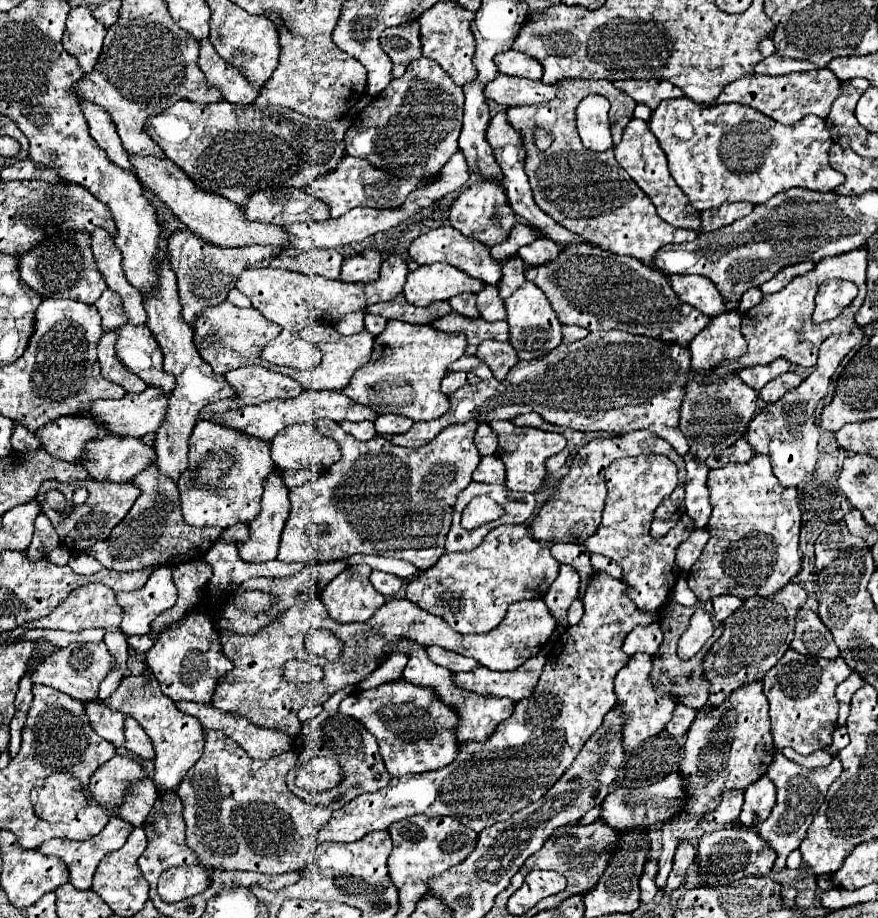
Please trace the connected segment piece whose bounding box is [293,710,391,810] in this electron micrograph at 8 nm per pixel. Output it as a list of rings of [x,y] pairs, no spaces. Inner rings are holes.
[[[323,710],[321,714],[317,714],[313,720],[309,720],[301,734],[295,738],[293,750],[297,750],[299,760],[307,762],[315,756],[325,756],[325,758],[337,758],[337,762],[341,762],[341,786],[333,788],[333,790],[325,790],[317,794],[317,804],[329,806],[331,810],[341,808],[343,804],[351,802],[351,798],[363,794],[363,792],[375,792],[381,790],[389,784],[391,776],[383,766],[383,758],[379,754],[379,746],[375,742],[375,738],[365,730],[365,726],[361,726],[361,722],[357,722],[355,718],[349,718],[341,712],[335,712],[329,716],[327,710]],[[299,738],[303,738],[299,742]],[[299,744],[301,754],[299,754]]]

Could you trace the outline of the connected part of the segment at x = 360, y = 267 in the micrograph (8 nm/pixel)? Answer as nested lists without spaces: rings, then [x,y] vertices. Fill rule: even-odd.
[[[363,250],[343,260],[341,282],[375,282],[381,270],[381,254],[377,250]]]

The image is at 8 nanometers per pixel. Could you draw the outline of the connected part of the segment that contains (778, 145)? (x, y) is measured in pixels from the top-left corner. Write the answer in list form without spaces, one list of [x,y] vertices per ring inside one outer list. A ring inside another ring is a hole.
[[[679,98],[661,102],[659,108],[653,110],[649,128],[667,154],[671,176],[687,194],[689,202],[697,206],[697,210],[707,210],[721,206],[723,202],[739,200],[761,204],[789,188],[831,192],[843,182],[843,174],[829,166],[829,148],[833,146],[833,140],[825,126],[825,120],[817,116],[805,116],[797,124],[785,126],[743,104],[717,104],[711,108],[699,108],[699,104],[693,100]]]

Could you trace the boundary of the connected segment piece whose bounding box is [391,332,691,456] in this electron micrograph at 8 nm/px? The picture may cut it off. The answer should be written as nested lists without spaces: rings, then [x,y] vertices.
[[[591,332],[587,338],[573,344],[559,344],[545,354],[545,358],[517,362],[509,370],[505,382],[489,378],[455,390],[451,394],[451,408],[441,418],[413,422],[409,432],[393,434],[391,442],[419,448],[451,424],[469,420],[513,420],[517,414],[537,412],[551,424],[569,426],[581,432],[603,430],[627,434],[645,428],[667,440],[679,456],[685,456],[689,444],[679,428],[679,410],[689,384],[689,372],[689,348],[683,348],[677,342],[661,342],[657,338],[625,332]]]

